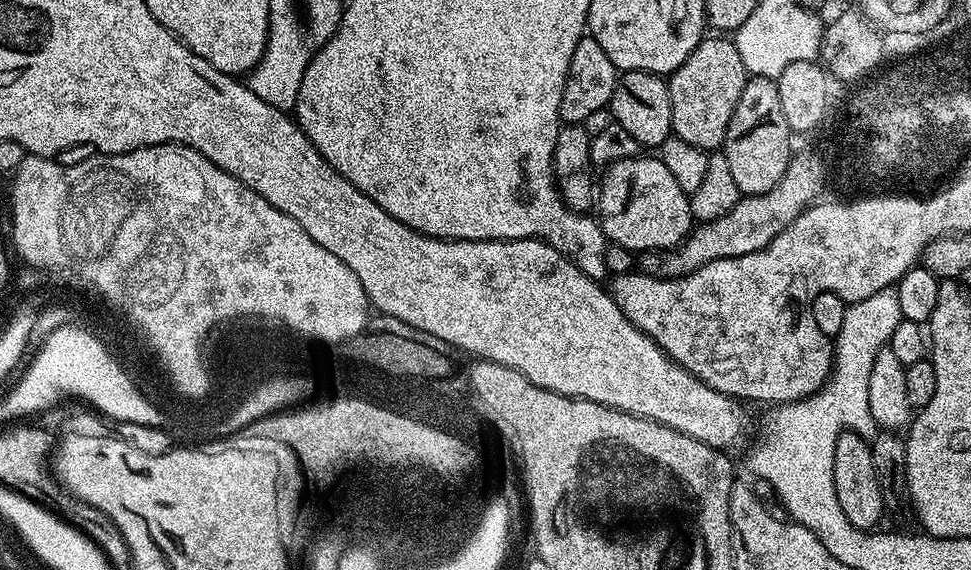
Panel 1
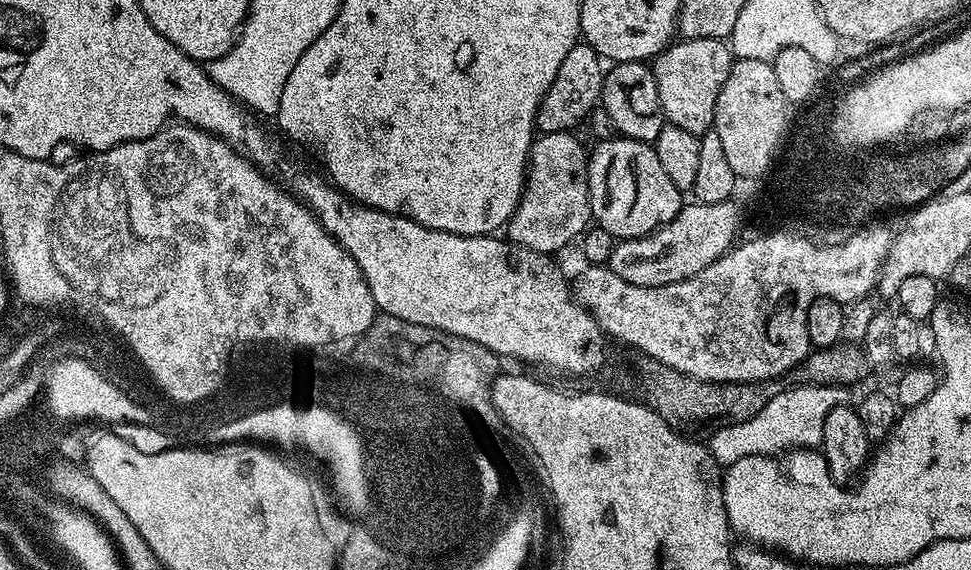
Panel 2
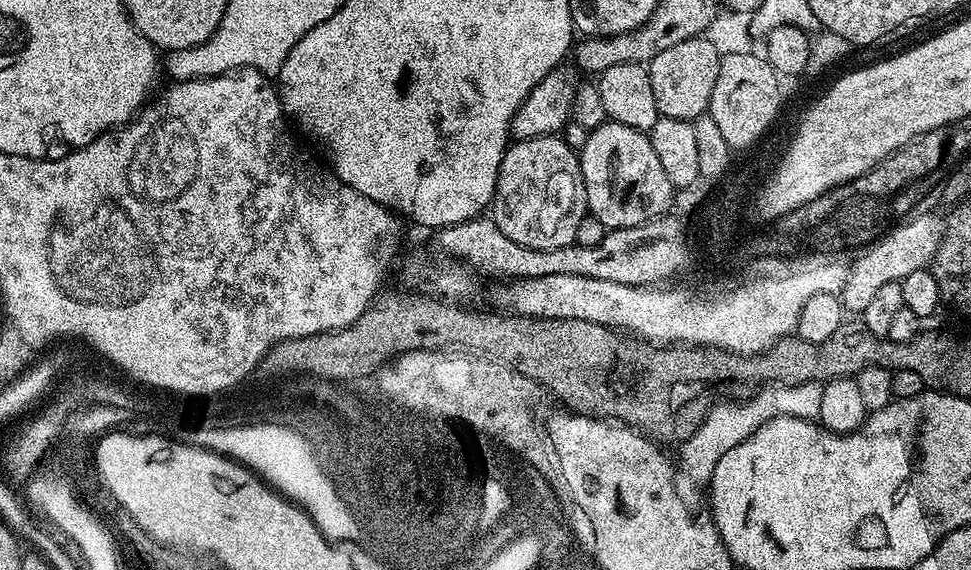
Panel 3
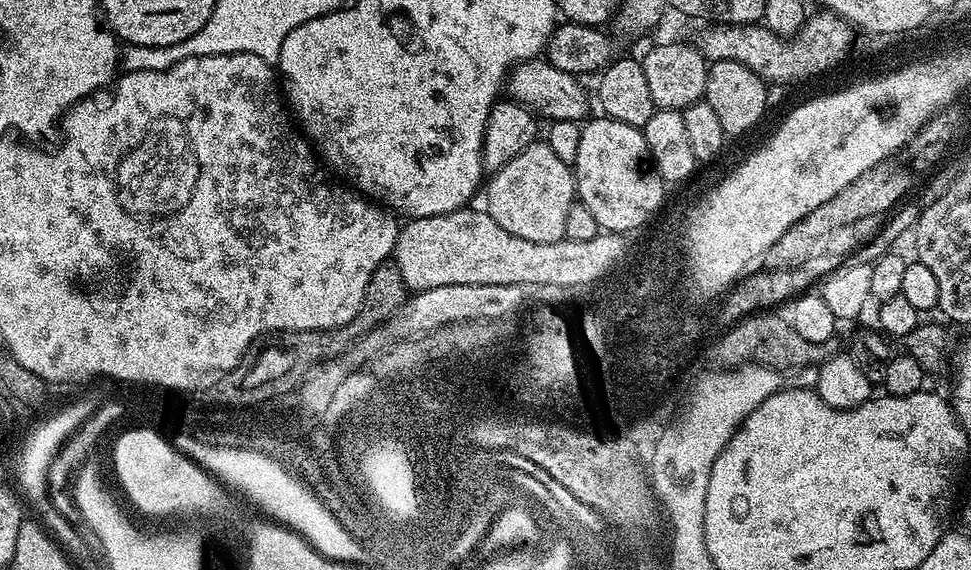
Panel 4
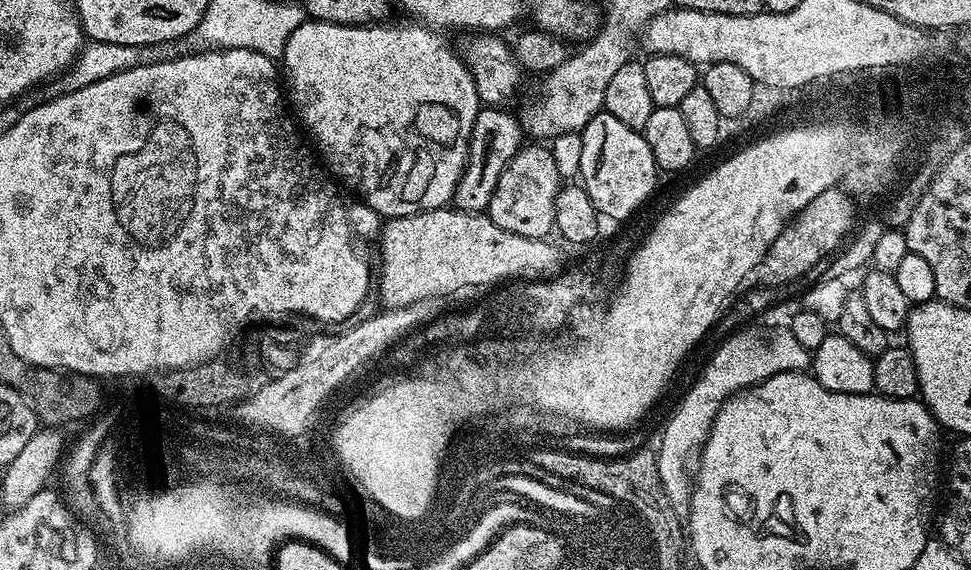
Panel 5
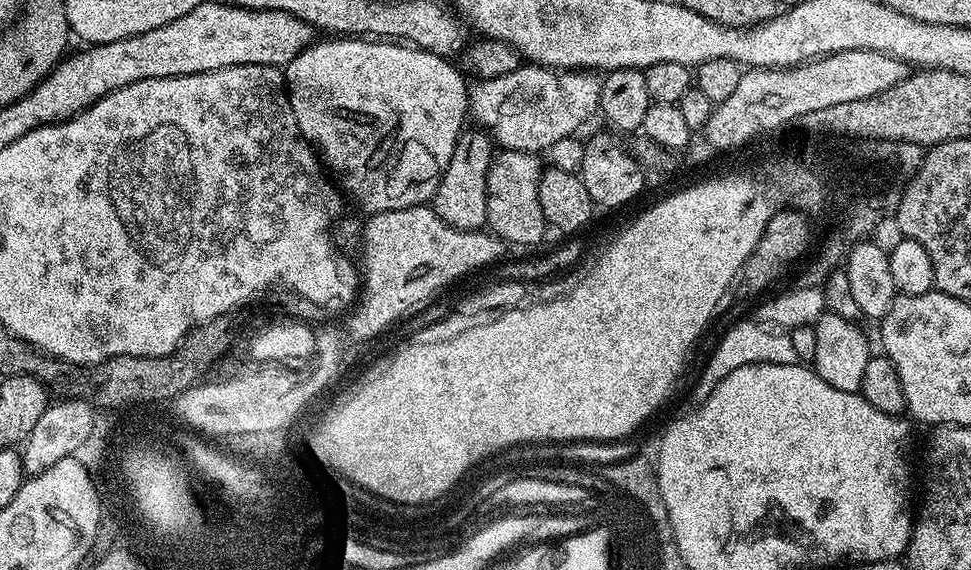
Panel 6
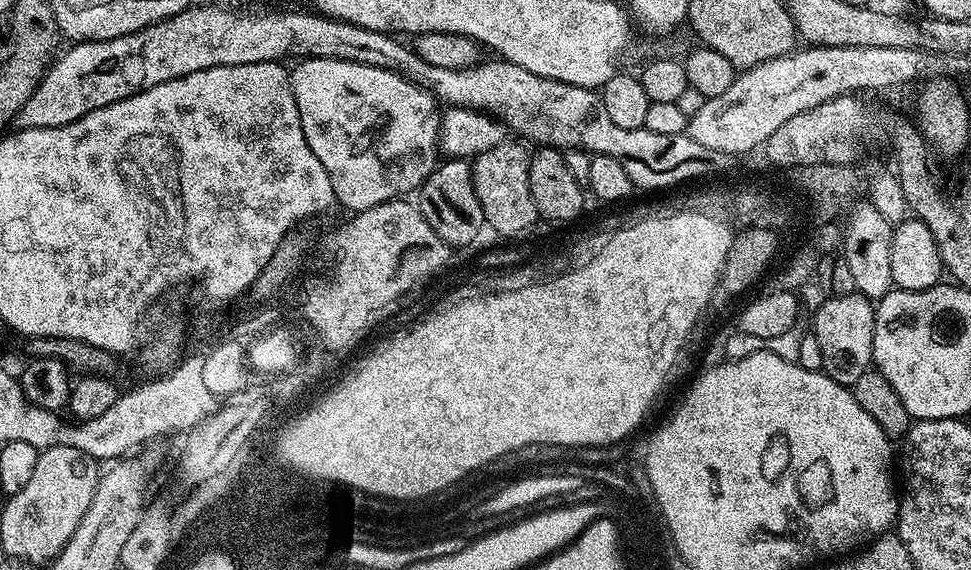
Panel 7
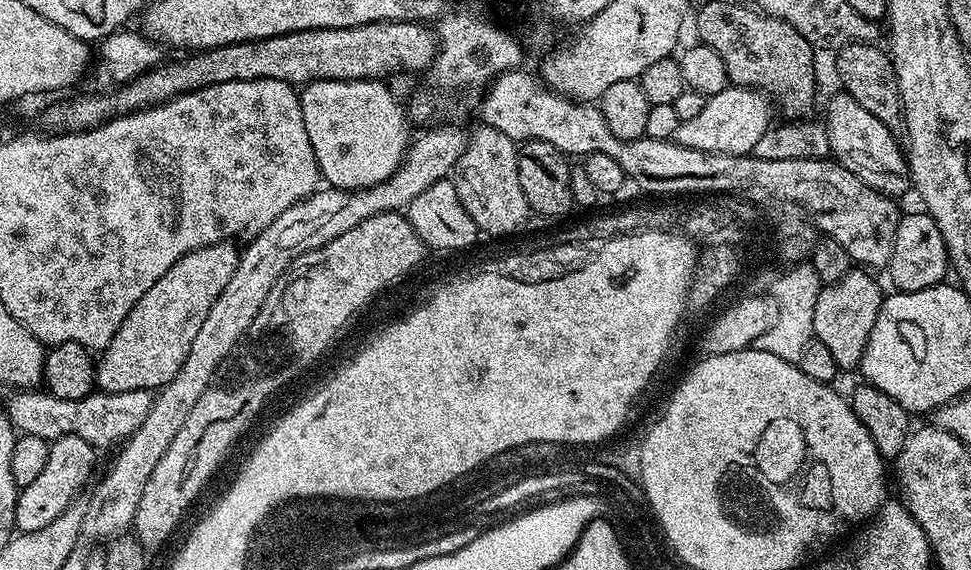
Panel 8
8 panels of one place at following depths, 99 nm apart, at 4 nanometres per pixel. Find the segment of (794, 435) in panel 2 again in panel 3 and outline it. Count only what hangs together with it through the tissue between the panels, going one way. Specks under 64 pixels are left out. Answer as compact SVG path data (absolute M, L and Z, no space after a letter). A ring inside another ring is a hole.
M806 382L798 386L786 386L785 384L770 384L756 391L755 394L748 397L747 400L739 402L718 402L704 416L704 421L696 424L694 434L690 434L690 438L683 441L679 445L680 464L678 460L678 468L685 472L690 479L696 484L707 485L714 474L714 466L718 466L718 458L722 458L722 454L726 454L726 450L734 450L734 446L738 446L738 442L742 442L750 434L754 434L754 430L758 430L758 426L762 426L768 420L773 420L776 416L802 416L805 418L816 418L820 415L820 407L822 406L822 390L824 384L815 384L814 382Z

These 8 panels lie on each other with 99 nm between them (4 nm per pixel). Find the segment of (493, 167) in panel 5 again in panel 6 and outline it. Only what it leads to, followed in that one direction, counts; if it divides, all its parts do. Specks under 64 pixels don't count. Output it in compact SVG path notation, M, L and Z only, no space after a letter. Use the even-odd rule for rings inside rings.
M472 126L461 132L454 146L454 154L450 154L450 166L446 166L446 174L442 174L442 182L438 182L438 190L432 195L430 207L450 226L458 230L471 232L483 229L488 223L488 191L486 178L492 165L494 141L487 131Z

